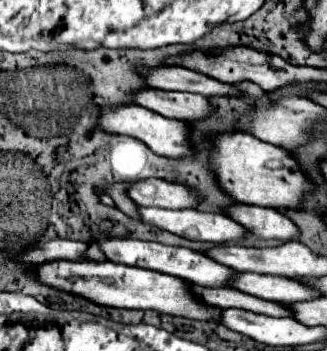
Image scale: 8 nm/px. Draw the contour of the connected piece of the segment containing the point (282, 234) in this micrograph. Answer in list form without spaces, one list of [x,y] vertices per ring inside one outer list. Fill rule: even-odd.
[[[229,204],[225,208],[225,214],[237,224],[245,226],[249,232],[253,232],[259,238],[277,238],[277,240],[293,240],[297,236],[297,226],[277,212],[275,208],[265,206],[249,206],[249,204]]]

